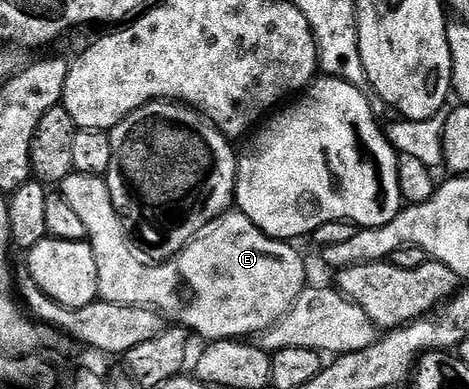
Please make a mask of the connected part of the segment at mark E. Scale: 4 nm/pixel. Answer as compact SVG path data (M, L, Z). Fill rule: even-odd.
M73 173L59 183L58 191L86 224L86 241L92 247L94 261L98 265L99 298L106 303L121 303L127 307L150 307L153 311L159 311L165 320L189 332L197 331L204 341L259 336L260 332L277 323L292 308L306 286L304 259L292 248L295 246L282 239L273 239L238 209L229 209L206 225L204 231L198 232L196 238L171 259L145 261L124 231L124 222L112 204L107 178Z

